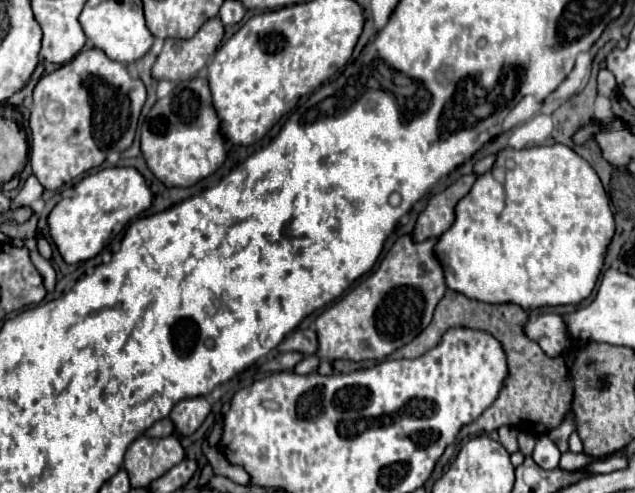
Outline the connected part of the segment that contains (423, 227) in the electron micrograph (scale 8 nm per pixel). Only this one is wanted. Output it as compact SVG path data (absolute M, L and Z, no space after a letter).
M477 173L463 175L443 193L437 193L435 197L431 197L429 205L417 219L413 239L423 241L429 237L441 237L455 221L455 205L471 191L477 177L479 177Z

